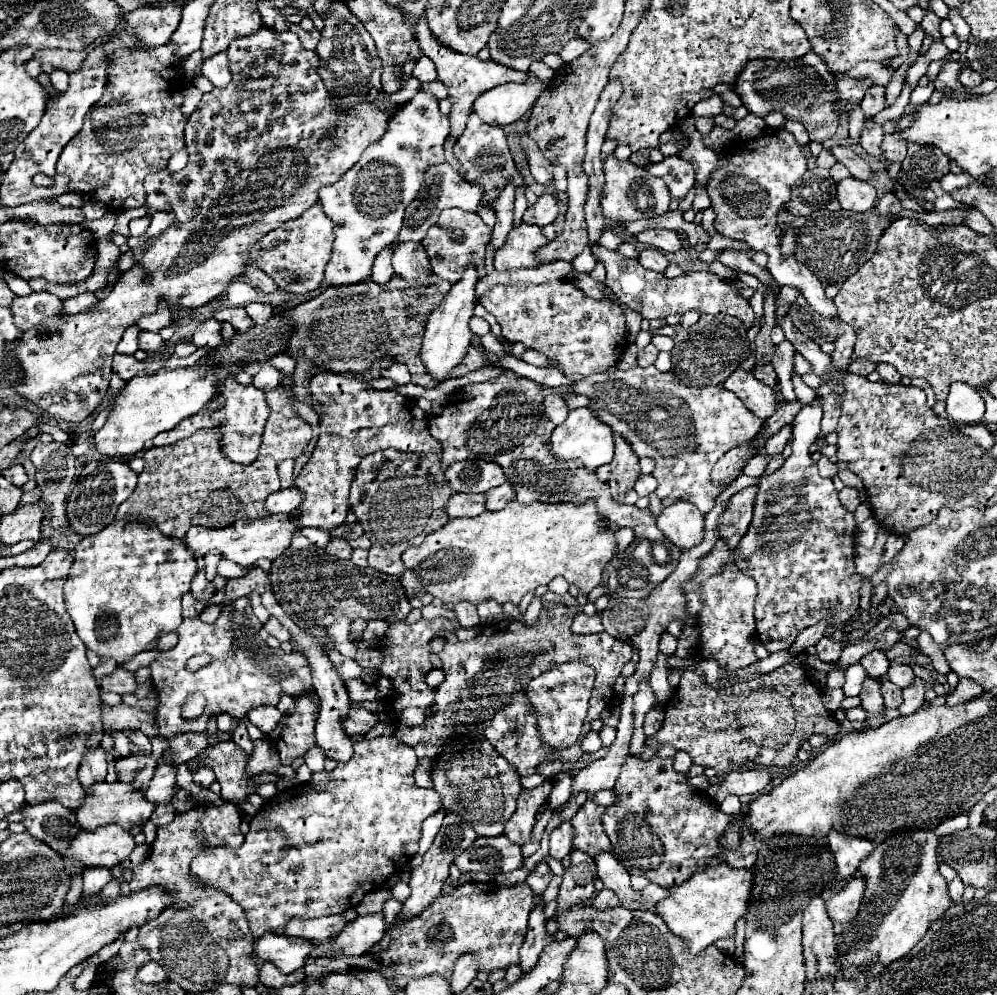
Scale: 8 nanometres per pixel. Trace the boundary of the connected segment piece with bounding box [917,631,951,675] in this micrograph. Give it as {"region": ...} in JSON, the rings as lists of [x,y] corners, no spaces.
{"region":[[[919,633],[919,637],[917,637],[917,645],[919,645],[919,649],[921,649],[921,653],[925,653],[929,659],[931,659],[931,663],[933,663],[933,669],[937,671],[937,673],[941,673],[941,675],[947,675],[951,669],[949,669],[949,665],[947,665],[947,661],[945,661],[945,655],[943,655],[943,647],[945,645],[937,645],[931,637],[929,637],[929,633]]]}

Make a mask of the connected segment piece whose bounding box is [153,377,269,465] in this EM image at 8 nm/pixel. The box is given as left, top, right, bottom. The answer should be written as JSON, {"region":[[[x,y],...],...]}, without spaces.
{"region":[[[229,377],[229,381],[225,381],[225,385],[221,385],[219,393],[223,393],[227,397],[223,407],[217,407],[215,403],[209,403],[201,413],[181,421],[181,425],[177,425],[175,429],[171,429],[169,433],[159,433],[153,439],[153,445],[171,445],[177,443],[183,437],[193,435],[197,429],[201,427],[213,427],[213,425],[223,425],[223,437],[221,437],[221,447],[223,453],[227,455],[227,459],[241,463],[241,465],[249,465],[255,461],[257,457],[257,449],[261,443],[261,433],[263,433],[263,425],[269,417],[269,407],[265,403],[265,393],[259,389],[253,389],[253,385],[239,385],[235,381],[235,377]]]}

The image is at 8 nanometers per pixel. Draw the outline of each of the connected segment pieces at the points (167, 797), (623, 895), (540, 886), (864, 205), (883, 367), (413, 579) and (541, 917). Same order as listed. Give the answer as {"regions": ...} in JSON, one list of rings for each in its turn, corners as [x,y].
{"regions":[[[[161,761],[155,769],[153,778],[145,791],[147,801],[155,803],[155,805],[165,805],[173,801],[175,795],[175,767],[171,765],[171,761]]],[[[599,851],[597,855],[593,855],[595,865],[597,865],[597,877],[605,883],[607,889],[611,889],[619,901],[625,899],[639,899],[639,893],[631,889],[629,885],[629,873],[619,865],[619,861],[605,851]]],[[[541,861],[541,863],[527,875],[525,883],[527,883],[527,885],[533,889],[533,893],[537,895],[537,893],[543,893],[543,891],[547,889],[551,877],[553,877],[553,873],[551,873],[549,865],[547,865],[545,861]]],[[[849,177],[837,185],[837,199],[841,203],[841,209],[867,213],[875,207],[877,193],[871,183]]],[[[877,363],[877,373],[883,377],[885,383],[899,383],[899,381],[901,381],[901,375],[897,373],[897,369],[895,369],[893,365]]],[[[513,499],[499,511],[483,511],[473,519],[451,519],[441,529],[429,533],[419,547],[409,547],[403,553],[405,573],[401,575],[401,581],[405,585],[407,597],[431,593],[445,605],[457,605],[461,601],[479,605],[489,597],[501,605],[507,601],[517,605],[527,591],[535,591],[539,585],[547,585],[557,575],[565,577],[567,583],[577,585],[581,593],[589,593],[601,583],[601,571],[617,549],[615,531],[615,525],[601,519],[593,499],[583,503],[533,501],[527,505]]],[[[537,895],[537,897],[535,897],[535,905],[533,905],[533,909],[531,909],[531,915],[529,915],[529,933],[527,933],[527,937],[525,937],[525,945],[521,947],[521,969],[523,969],[523,973],[529,971],[529,969],[537,963],[541,951],[543,951],[551,941],[555,941],[553,935],[547,933],[545,925],[547,925],[545,905],[543,905],[541,897]]]]}

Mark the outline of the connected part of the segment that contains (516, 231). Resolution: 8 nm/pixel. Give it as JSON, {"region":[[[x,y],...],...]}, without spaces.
{"region":[[[521,223],[513,227],[507,235],[507,241],[503,247],[495,253],[495,269],[497,271],[511,271],[519,267],[537,267],[533,253],[545,245],[547,239],[543,237],[541,229],[537,225]]]}

